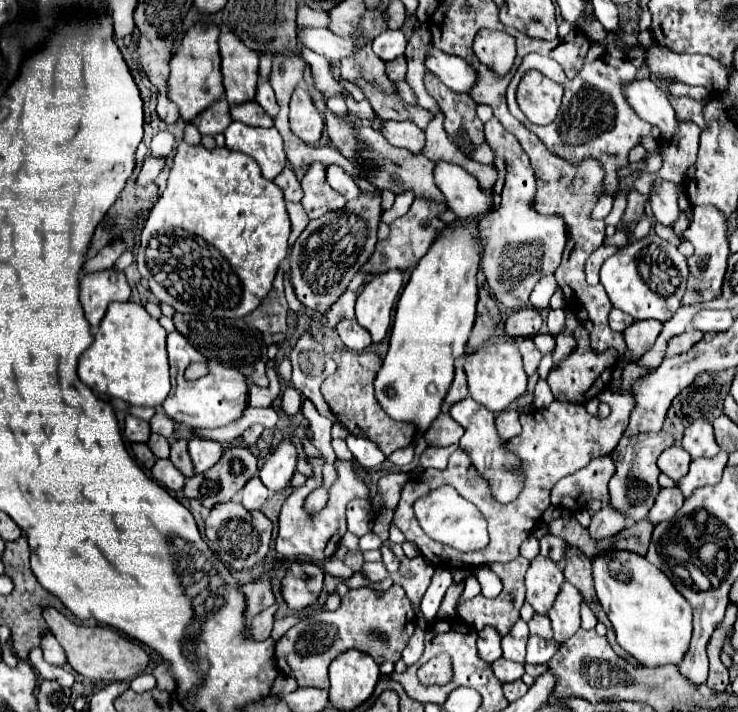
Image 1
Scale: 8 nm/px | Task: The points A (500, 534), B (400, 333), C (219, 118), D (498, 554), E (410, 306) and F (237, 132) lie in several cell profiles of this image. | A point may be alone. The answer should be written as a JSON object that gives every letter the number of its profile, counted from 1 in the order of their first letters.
{"A":1,"B":2,"C":3,"D":1,"E":2,"F":4}

